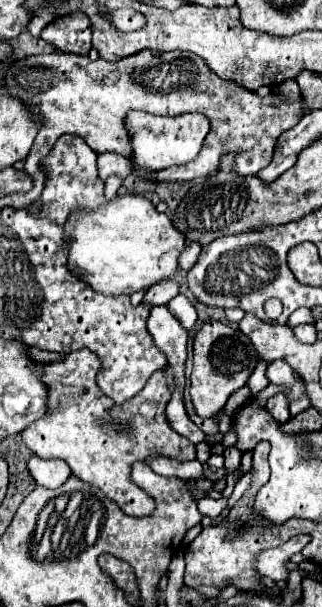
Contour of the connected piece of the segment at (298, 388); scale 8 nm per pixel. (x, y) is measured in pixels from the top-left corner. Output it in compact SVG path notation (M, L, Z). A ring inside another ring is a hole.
M274 360L274 362L270 362L266 376L268 376L268 380L270 380L272 384L282 384L282 386L288 386L288 388L290 388L288 400L294 400L294 398L306 394L304 380L300 380L300 378L294 374L294 370L292 370L284 360Z

